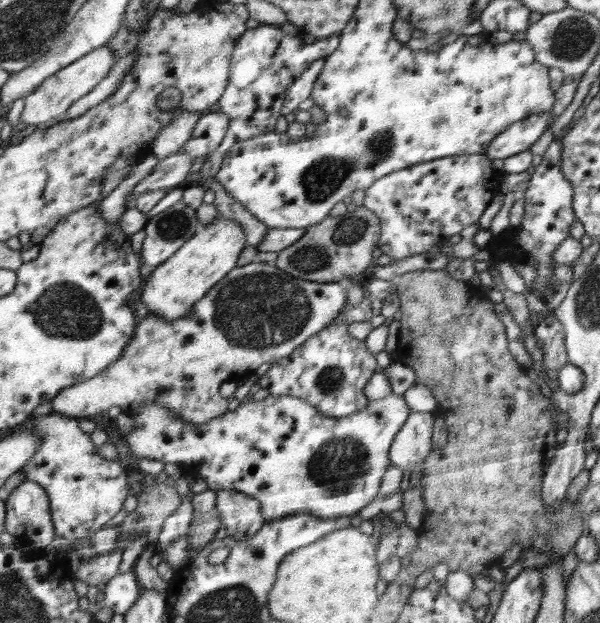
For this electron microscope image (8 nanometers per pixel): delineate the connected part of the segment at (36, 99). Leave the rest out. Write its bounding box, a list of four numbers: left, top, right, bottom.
[22,45,118,126]

